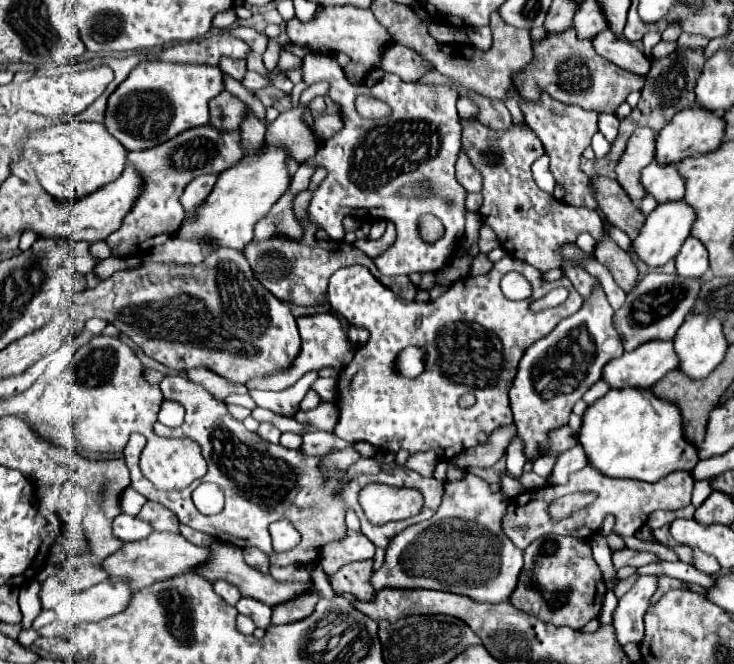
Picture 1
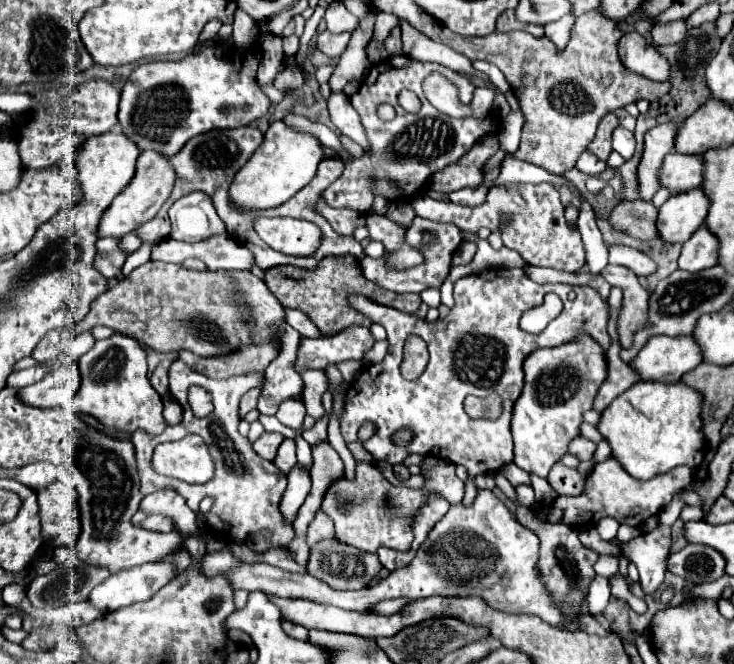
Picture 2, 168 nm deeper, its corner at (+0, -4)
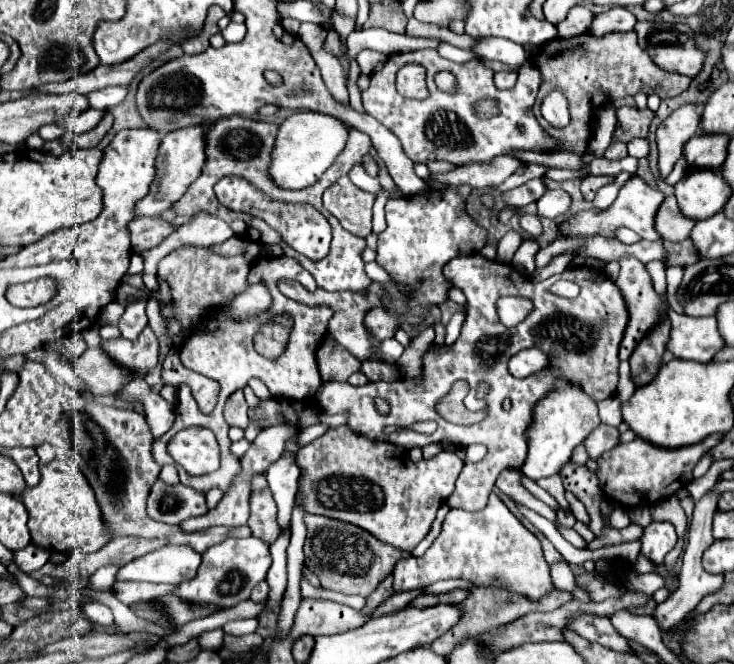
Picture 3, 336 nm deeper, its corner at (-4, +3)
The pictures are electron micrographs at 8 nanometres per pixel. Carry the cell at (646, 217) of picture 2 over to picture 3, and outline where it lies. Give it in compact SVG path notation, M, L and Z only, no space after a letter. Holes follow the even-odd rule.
M668 196L656 214L656 230L664 240L672 240L672 242L686 240L690 236L690 230L694 228L694 224L696 224L696 220L686 218L680 212L674 196Z

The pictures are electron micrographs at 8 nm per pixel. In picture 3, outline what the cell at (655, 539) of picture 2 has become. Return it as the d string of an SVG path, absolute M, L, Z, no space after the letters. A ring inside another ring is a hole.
M652 522L642 534L642 554L656 564L664 562L664 556L676 546L676 530L670 522Z

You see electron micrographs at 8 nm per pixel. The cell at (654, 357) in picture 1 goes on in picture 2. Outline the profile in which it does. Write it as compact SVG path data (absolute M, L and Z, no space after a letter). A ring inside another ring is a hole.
M652 337L640 353L628 363L640 381L662 381L674 383L684 373L702 363L702 353L692 339L688 337Z

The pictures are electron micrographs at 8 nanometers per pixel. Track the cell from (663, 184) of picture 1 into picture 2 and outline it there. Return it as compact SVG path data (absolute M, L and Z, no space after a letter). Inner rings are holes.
M668 153L660 169L660 185L672 195L702 185L702 157Z

